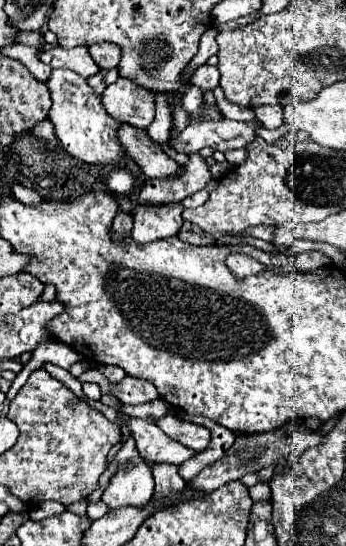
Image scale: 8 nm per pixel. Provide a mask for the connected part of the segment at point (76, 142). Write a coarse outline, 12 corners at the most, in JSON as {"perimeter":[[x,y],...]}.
{"perimeter":[[53,69],[49,117],[69,155],[125,157],[119,121],[83,77]]}

